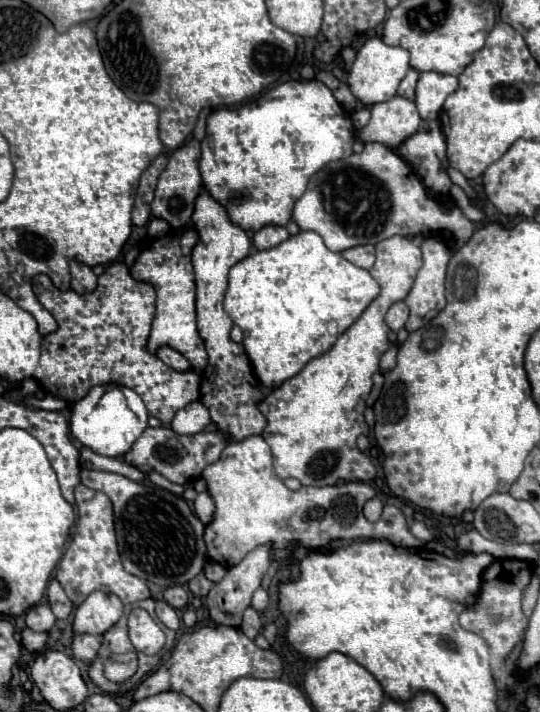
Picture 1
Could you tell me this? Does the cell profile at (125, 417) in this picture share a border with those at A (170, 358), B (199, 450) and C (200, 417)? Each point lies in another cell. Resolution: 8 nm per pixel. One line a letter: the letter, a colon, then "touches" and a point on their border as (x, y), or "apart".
A: apart
B: touches (135, 441)
C: apart

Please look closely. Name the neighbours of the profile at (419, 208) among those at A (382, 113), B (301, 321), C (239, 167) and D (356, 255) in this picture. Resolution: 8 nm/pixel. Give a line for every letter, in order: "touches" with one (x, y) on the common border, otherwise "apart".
A: touches (380, 143)
B: touches (323, 240)
C: touches (319, 170)
D: touches (357, 245)

